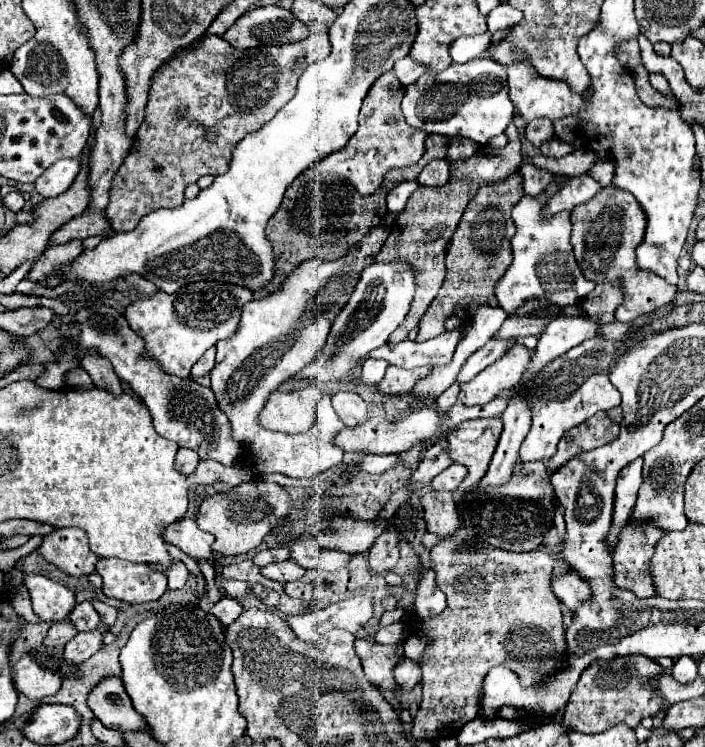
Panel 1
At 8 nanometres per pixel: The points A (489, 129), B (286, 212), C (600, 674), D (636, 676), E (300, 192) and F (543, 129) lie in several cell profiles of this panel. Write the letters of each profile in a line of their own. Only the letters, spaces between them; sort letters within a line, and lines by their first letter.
A
B E
C D
F

